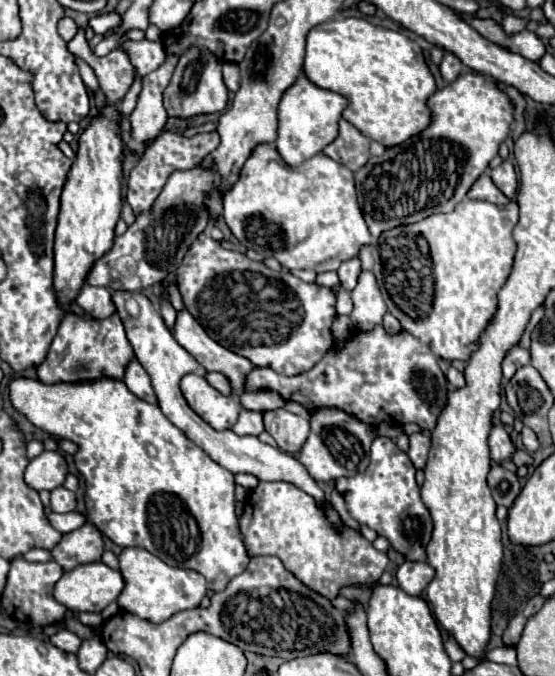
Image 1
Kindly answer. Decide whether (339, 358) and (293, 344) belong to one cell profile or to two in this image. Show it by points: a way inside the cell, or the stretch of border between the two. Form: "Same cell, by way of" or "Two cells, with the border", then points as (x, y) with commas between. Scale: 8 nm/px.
Two cells, with the border (255, 367), (269, 367), (276, 371), (276, 373), (287, 376), (299, 375), (304, 373), (304, 371), (312, 369), (332, 347)

